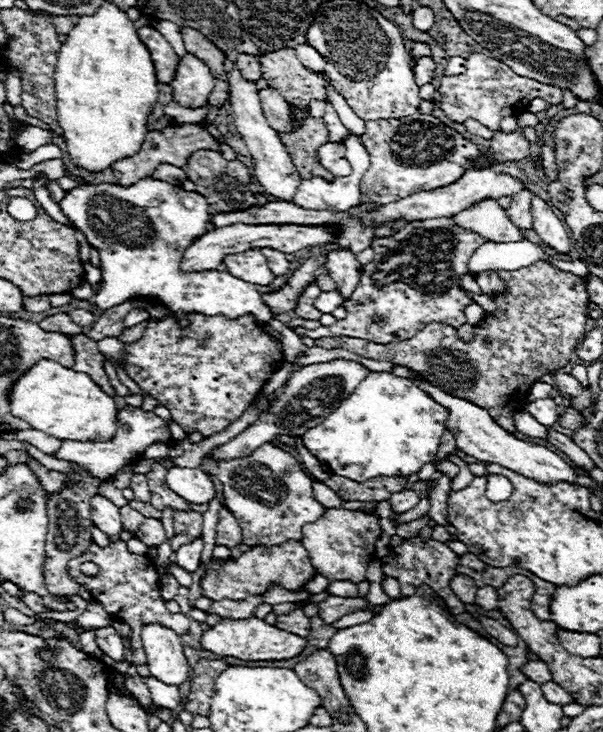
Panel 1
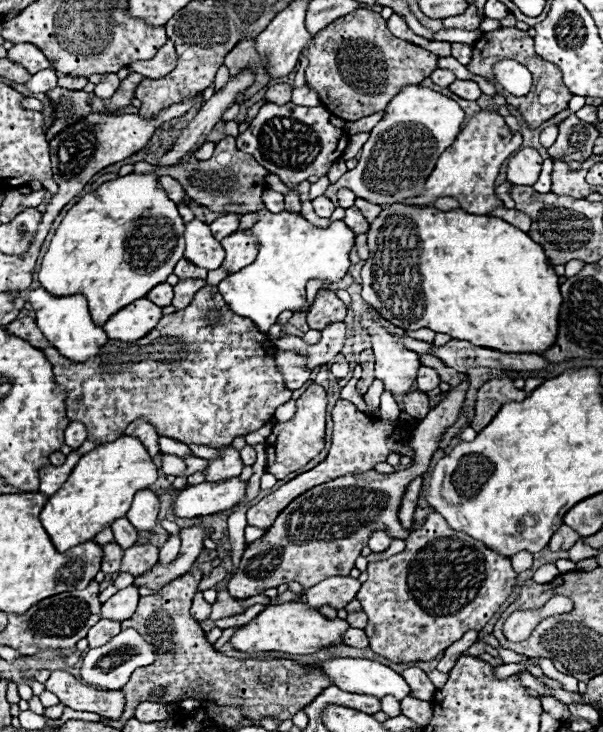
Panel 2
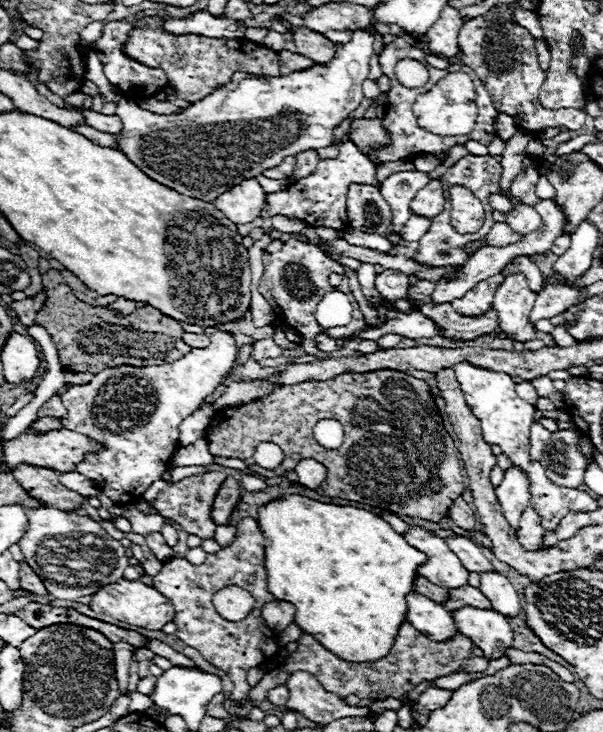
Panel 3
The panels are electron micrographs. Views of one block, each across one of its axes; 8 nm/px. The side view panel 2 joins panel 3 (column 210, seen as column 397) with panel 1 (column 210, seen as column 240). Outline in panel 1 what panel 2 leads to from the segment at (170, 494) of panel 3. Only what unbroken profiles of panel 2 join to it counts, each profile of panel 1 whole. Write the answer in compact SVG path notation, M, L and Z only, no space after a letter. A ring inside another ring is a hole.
M290 540L280 546L254 546L250 552L244 552L242 556L230 558L230 560L212 558L200 580L200 588L202 588L202 596L206 596L210 600L222 600L222 598L244 600L248 596L264 594L268 590L268 586L274 582L282 584L282 588L286 588L290 592L296 592L314 576L316 576L316 570L312 568L308 552L304 550L302 542Z

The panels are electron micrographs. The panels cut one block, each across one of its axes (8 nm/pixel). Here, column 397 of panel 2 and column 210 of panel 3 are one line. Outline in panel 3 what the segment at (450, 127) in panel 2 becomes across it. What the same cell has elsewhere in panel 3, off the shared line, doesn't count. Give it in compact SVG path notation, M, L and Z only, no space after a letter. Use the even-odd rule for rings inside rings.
M358 30L352 34L348 44L338 44L338 52L332 62L314 64L308 70L292 72L288 76L266 78L236 72L232 82L228 82L222 90L190 104L182 114L154 114L138 108L132 100L120 100L116 114L122 118L124 130L122 134L116 134L118 144L122 152L158 184L164 184L184 196L212 202L234 184L254 178L270 166L278 166L286 156L296 156L308 148L318 150L332 146L336 142L334 128L340 126L342 120L346 120L348 114L364 100L362 82L368 78L368 60L374 54L372 42L374 36L368 30Z

